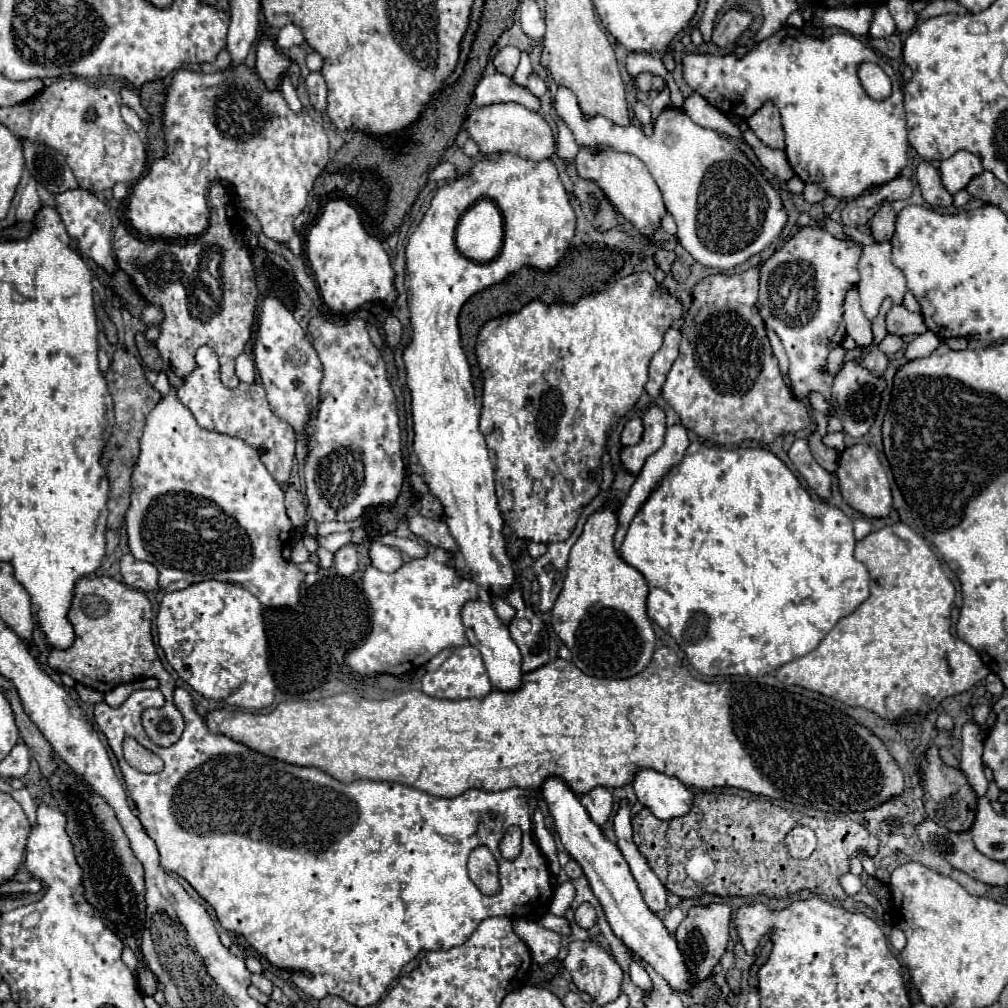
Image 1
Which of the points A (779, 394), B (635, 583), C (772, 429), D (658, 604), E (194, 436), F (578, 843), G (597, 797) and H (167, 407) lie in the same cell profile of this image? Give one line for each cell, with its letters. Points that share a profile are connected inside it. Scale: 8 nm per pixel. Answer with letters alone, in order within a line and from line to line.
A C
B
D
E H
F
G

